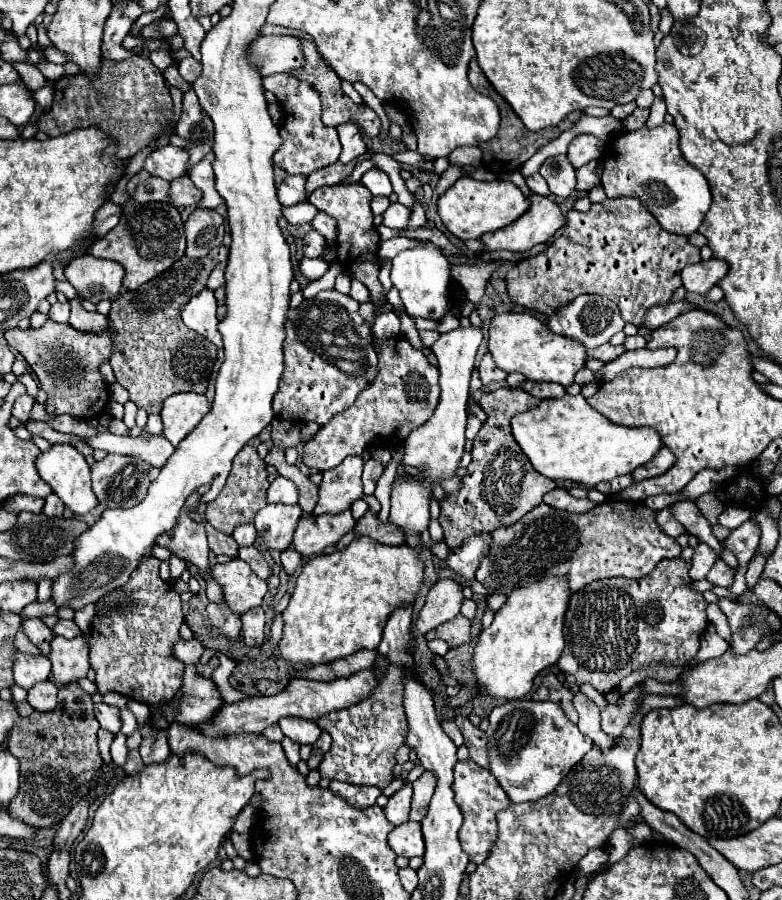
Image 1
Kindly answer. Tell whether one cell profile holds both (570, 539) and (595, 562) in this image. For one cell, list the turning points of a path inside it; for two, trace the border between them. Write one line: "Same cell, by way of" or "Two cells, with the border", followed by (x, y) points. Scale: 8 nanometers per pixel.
Same cell, by way of (577, 556)

